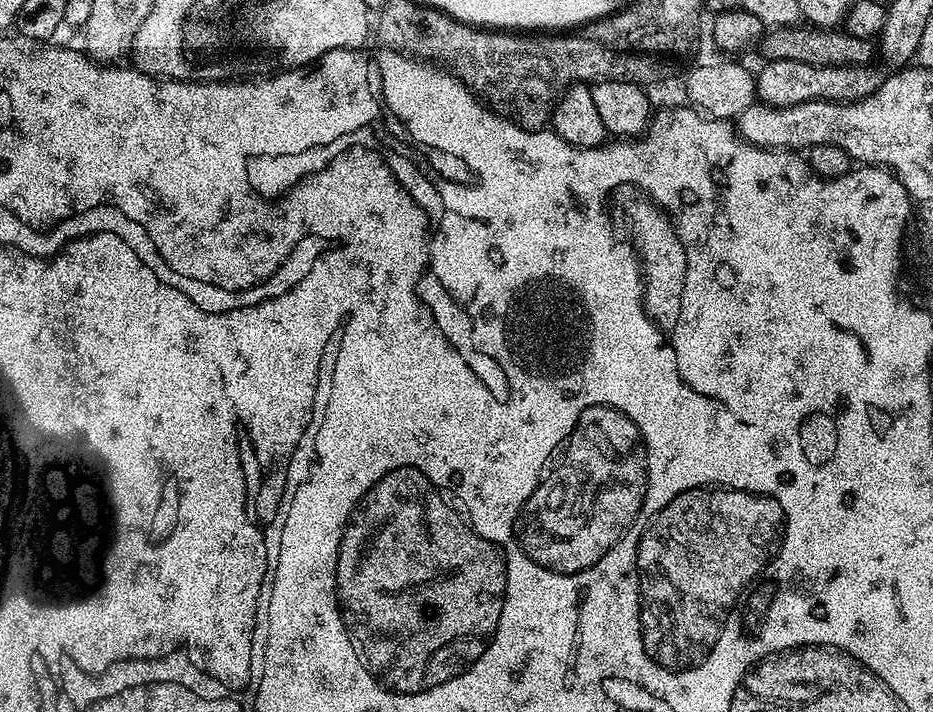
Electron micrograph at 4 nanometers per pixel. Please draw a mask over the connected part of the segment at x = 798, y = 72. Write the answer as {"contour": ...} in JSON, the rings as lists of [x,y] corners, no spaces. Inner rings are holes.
{"contour":[[[768,60],[765,65],[756,76],[756,94],[759,103],[775,108],[785,108],[811,100],[861,100],[874,94],[874,90],[878,90],[886,75],[885,69],[874,68],[875,66],[824,67],[804,61],[788,60]]]}

